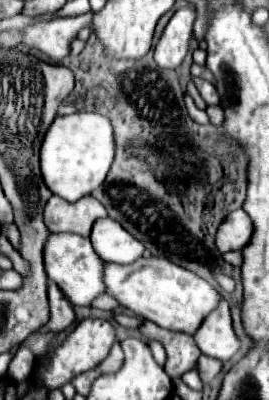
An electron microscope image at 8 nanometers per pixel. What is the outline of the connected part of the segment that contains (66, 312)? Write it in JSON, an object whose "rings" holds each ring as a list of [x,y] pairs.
{"rings":[[[49,282],[49,310],[51,310],[51,318],[45,326],[41,326],[41,330],[37,330],[37,334],[47,334],[47,332],[61,332],[65,330],[73,320],[75,320],[75,312],[73,306],[69,304],[69,300],[63,296],[63,292],[59,290],[59,286],[55,282]]]}

